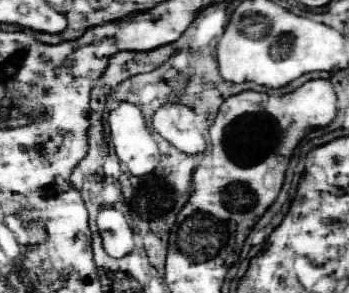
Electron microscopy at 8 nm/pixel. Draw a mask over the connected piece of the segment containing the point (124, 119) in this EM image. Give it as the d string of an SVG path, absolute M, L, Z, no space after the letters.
M120 103L110 111L108 123L116 155L126 169L136 177L152 173L160 161L160 153L140 109L132 103Z

